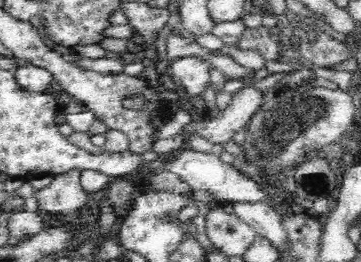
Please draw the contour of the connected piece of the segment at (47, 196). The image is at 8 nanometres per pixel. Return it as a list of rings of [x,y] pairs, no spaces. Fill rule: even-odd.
[[[71,170],[54,176],[48,186],[34,190],[37,212],[41,215],[47,213],[51,221],[64,225],[74,223],[79,217],[77,211],[86,203],[87,195],[81,187],[79,172]]]

